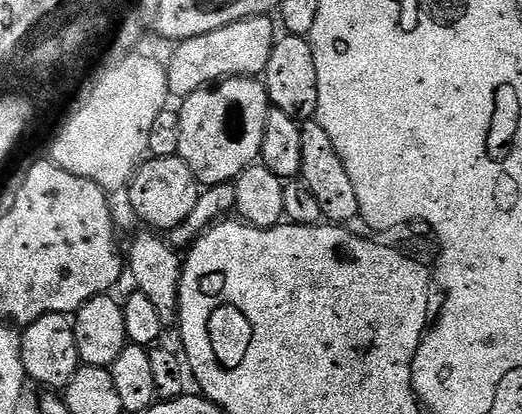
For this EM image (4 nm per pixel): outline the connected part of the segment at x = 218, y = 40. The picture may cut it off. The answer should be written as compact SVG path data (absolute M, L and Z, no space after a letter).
M267 16L237 20L225 28L217 28L213 32L205 32L178 43L171 59L165 62L168 91L174 97L176 94L176 99L182 100L202 86L210 86L223 78L262 75L277 41L276 23L271 23L271 20Z

